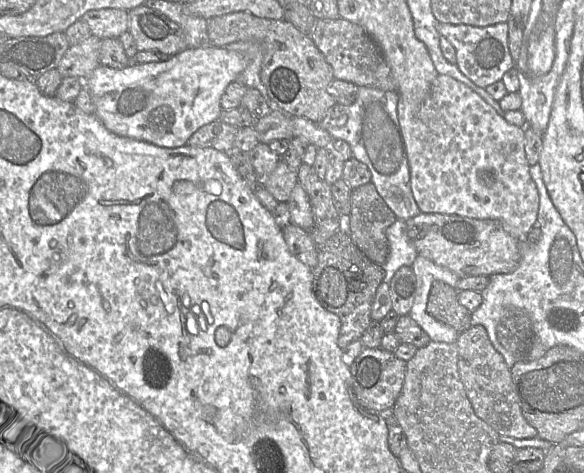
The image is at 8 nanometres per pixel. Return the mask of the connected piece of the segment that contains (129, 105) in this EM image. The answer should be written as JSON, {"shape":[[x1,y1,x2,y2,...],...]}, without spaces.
{"shape":[[207,44,197,48,187,48,184,51,181,51,176,55,171,56,169,60,164,62,149,62,141,64,138,63,134,66,127,66,123,69,114,69,100,64,84,80,84,87,88,89,92,101,96,106,95,115,103,123,103,125,112,133,119,136,129,137,136,140,152,143,160,147,177,148,186,145,191,135,196,132,200,127,219,119,220,113,222,111,220,105,220,99,222,94,231,82,236,81,238,75,246,68,246,66,247,59,240,52,236,50,227,50,224,47,215,47,213,45]]}

